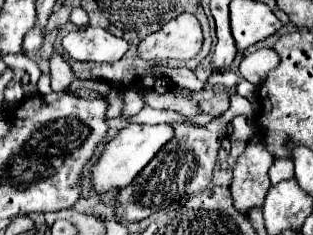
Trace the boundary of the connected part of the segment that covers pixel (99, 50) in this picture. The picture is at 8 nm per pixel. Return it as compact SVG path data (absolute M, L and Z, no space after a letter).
M102 27L70 31L62 39L62 45L72 59L94 63L114 63L128 51L128 43L124 39L110 35Z

